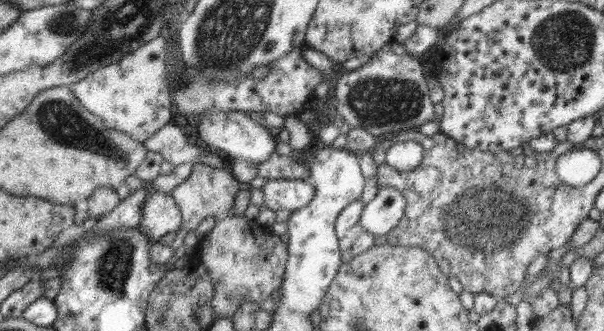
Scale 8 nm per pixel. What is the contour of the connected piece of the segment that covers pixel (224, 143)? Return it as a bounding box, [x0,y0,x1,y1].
[196,111,277,164]

